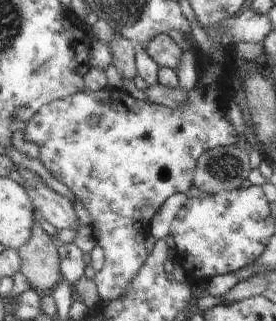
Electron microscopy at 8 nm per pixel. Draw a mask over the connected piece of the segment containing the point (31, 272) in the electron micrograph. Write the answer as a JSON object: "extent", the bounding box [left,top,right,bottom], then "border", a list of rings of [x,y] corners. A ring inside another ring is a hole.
{"extent":[16,221,64,294],"border":[[[34,221],[32,236],[16,249],[22,263],[20,272],[27,277],[31,290],[48,294],[64,280],[57,248],[56,239]]]}

